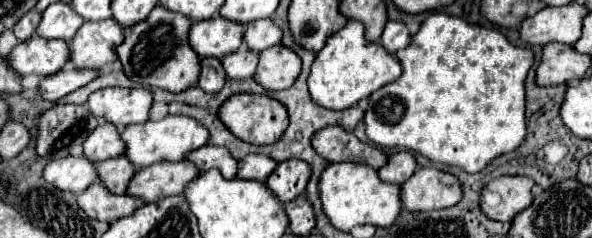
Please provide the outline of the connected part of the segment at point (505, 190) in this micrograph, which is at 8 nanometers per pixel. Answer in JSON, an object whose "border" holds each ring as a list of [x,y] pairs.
{"border":[[[500,176],[490,180],[480,196],[482,212],[500,222],[510,222],[532,204],[534,180],[528,176]]]}

